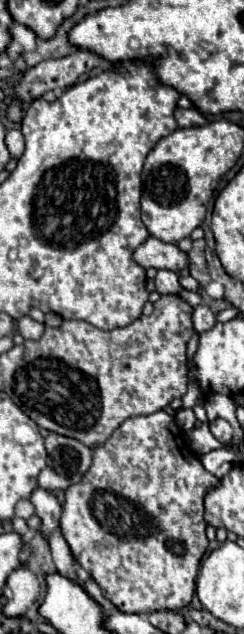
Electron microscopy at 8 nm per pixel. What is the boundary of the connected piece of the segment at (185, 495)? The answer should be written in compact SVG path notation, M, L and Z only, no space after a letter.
M164 410L148 414L148 416L134 416L124 420L124 424L120 424L120 428L116 428L116 432L98 448L92 450L94 462L90 466L90 470L82 476L82 480L78 484L72 484L70 488L66 488L66 498L64 498L64 506L62 506L62 518L60 518L60 530L62 536L66 538L74 558L80 562L82 568L86 568L94 580L98 582L104 598L108 598L120 612L124 614L152 614L152 612L160 612L160 610L178 610L190 604L194 590L196 590L196 576L200 570L200 562L208 550L208 538L206 538L206 524L204 524L204 492L208 492L208 488L212 488L212 484L218 482L218 478L214 478L212 474L204 472L198 456L190 450L190 446L186 444L184 438L184 430L176 424L176 418L166 414Z

